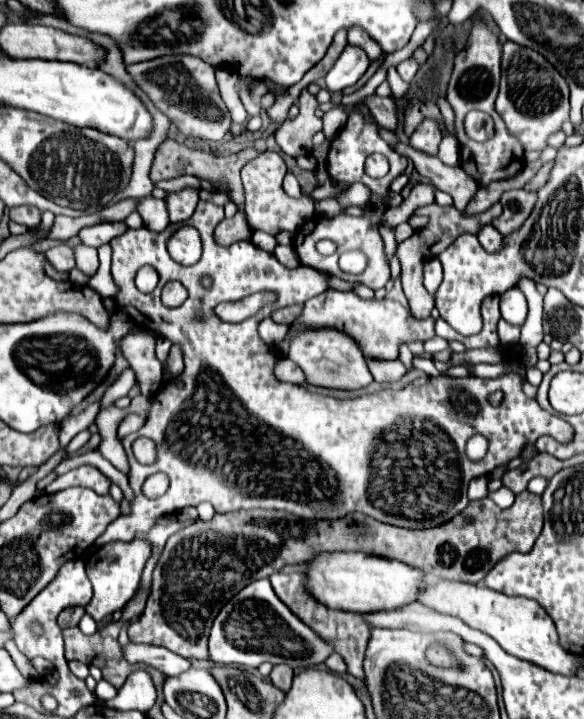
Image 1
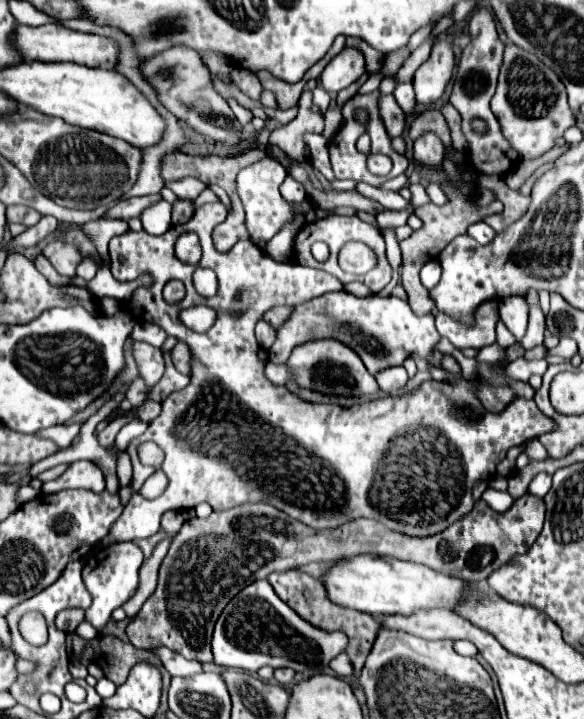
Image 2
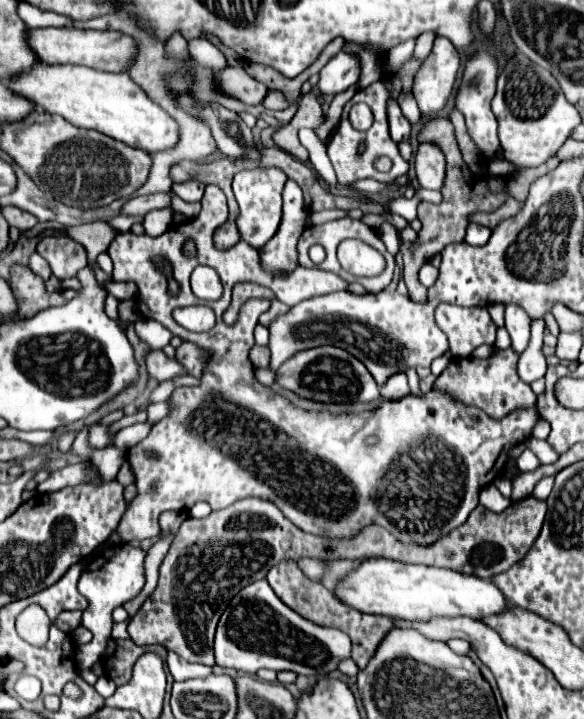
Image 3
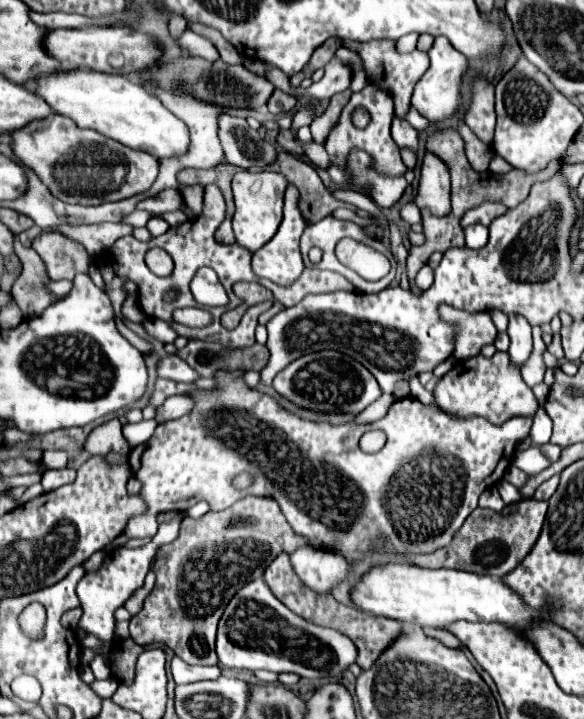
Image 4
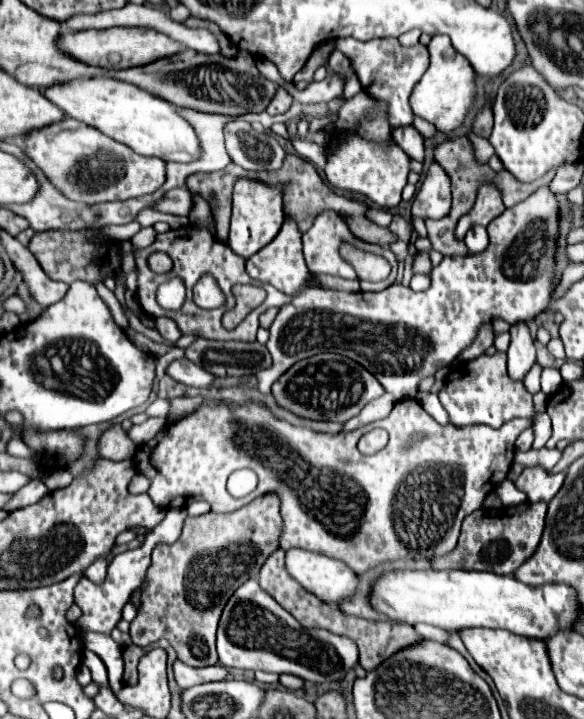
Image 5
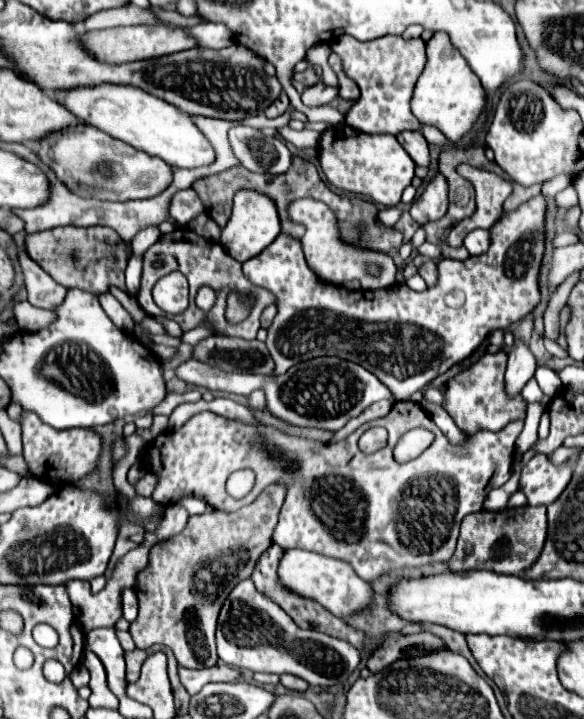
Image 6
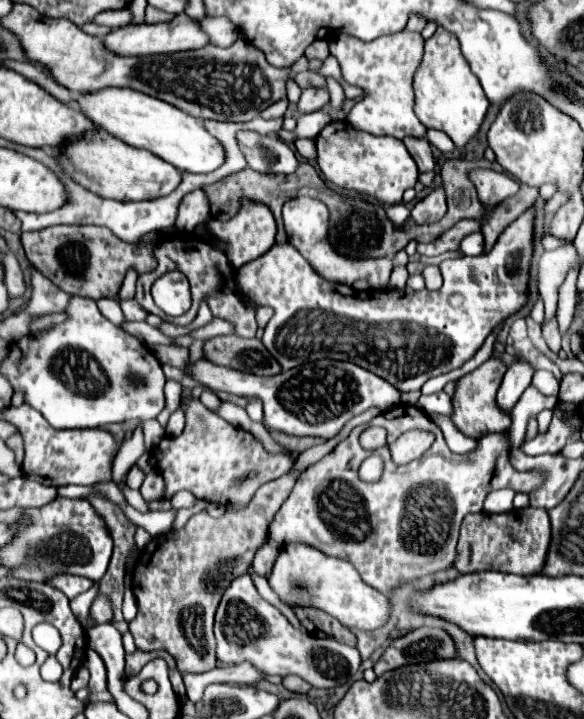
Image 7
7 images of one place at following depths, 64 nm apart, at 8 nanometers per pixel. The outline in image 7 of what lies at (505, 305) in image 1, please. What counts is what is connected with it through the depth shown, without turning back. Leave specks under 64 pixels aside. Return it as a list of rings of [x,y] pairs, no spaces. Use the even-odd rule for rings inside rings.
[[[518,358],[504,374],[504,382],[498,390],[498,406],[506,412],[510,412],[516,404],[516,400],[522,396],[522,392],[530,386],[534,376],[534,368],[526,358]]]

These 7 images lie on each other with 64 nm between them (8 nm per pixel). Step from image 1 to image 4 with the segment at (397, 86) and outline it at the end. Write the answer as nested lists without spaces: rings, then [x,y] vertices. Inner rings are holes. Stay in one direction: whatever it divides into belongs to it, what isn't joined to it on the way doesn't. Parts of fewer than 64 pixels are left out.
[[[410,106],[408,114],[406,114],[406,120],[408,120],[416,130],[424,130],[424,128],[428,128],[428,120],[424,120],[422,114],[420,114],[414,106]]]

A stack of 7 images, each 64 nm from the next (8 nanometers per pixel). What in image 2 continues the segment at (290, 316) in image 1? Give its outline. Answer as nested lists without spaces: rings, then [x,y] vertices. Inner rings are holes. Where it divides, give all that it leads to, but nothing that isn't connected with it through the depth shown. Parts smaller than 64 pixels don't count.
[[[276,306],[264,314],[264,320],[268,320],[274,328],[278,328],[280,324],[284,324],[288,320],[288,316],[292,312],[294,312],[294,308],[290,308],[290,306]]]

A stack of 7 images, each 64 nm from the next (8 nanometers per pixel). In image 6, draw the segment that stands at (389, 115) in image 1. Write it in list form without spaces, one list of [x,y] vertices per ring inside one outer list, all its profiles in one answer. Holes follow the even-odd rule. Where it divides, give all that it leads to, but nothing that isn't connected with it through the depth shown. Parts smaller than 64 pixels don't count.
[[[406,130],[396,136],[396,140],[402,144],[402,148],[410,154],[410,158],[418,166],[428,166],[430,164],[430,154],[428,154],[428,142],[418,130]]]

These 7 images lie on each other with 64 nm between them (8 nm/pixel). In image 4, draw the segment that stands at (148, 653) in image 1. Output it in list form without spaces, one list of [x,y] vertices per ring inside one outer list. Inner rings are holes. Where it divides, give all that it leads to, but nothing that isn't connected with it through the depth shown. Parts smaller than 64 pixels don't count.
[[[178,656],[172,658],[172,676],[176,684],[190,684],[198,680],[214,680],[220,676],[218,666],[192,666],[180,660]]]

